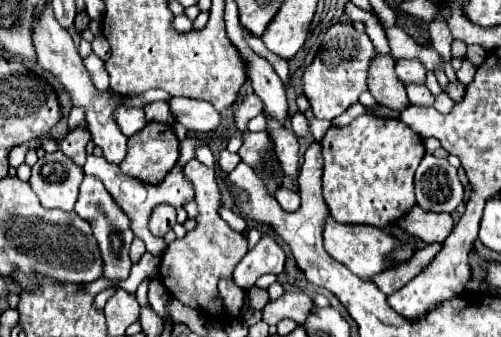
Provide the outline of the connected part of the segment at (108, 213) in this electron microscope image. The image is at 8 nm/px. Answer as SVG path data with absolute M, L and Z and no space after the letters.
M85 176L79 188L79 200L75 204L75 212L87 220L91 224L93 236L99 242L101 254L103 254L103 262L105 262L105 276L111 280L123 280L129 276L131 270L131 260L129 260L129 246L133 240L133 230L131 230L131 222L127 218L127 214L117 206L117 202L111 198L111 194L105 190L103 182L99 178L93 176Z

